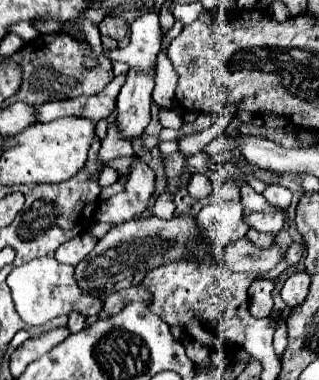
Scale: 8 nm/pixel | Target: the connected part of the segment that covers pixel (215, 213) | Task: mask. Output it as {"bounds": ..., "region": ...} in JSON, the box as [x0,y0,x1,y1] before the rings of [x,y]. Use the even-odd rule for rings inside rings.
{"bounds":[196,201,248,255],"region":[[[226,201],[210,207],[202,207],[196,215],[202,233],[212,241],[212,255],[222,255],[226,243],[246,235],[248,225],[244,223],[244,211],[240,201]]]}

